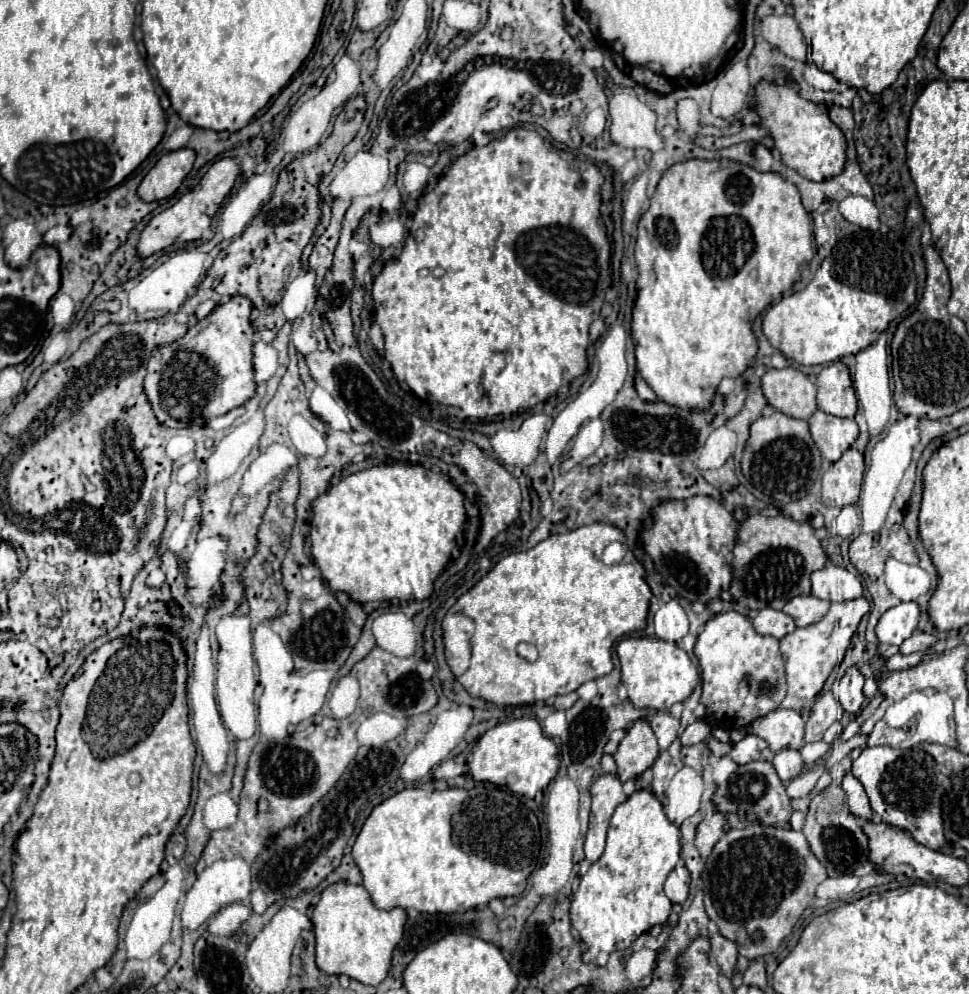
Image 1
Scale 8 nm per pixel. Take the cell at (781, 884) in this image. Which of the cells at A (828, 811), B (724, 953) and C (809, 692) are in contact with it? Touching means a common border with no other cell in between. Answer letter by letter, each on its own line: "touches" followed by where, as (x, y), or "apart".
A: touches (811, 851)
B: touches (730, 941)
C: apart

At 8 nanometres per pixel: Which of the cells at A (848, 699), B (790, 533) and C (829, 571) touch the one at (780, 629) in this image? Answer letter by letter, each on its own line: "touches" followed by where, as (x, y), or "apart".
A: apart
B: touches (767, 608)
C: apart

